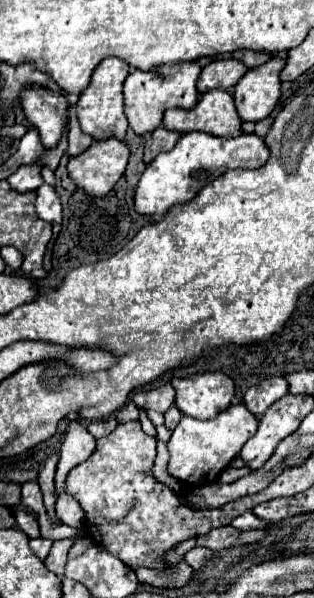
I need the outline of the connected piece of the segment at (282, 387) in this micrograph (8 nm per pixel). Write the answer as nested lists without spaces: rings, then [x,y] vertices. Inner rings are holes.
[[[271,376],[271,378],[265,378],[261,380],[259,384],[251,386],[247,392],[245,392],[245,406],[255,414],[255,416],[263,416],[263,412],[279,398],[283,398],[287,394],[289,386],[285,382],[285,378],[279,378],[279,376]]]

